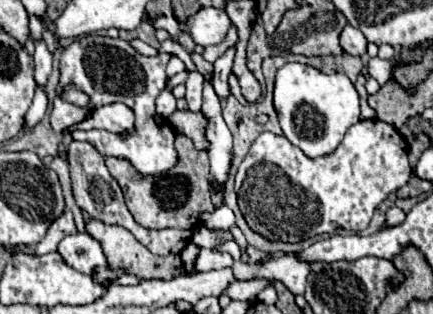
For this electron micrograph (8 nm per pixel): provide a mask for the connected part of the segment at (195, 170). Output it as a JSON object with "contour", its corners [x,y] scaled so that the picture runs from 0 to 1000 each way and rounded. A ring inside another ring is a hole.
{"contour":[[[409,427],[404,465],[413,490],[409,529],[372,561],[330,561],[321,554],[298,510],[284,503],[247,503],[242,522],[256,561],[275,580],[298,675],[307,694],[335,726],[409,726],[409,732],[441,732],[460,713],[460,682],[492,675],[497,656],[483,618],[483,510],[473,478],[455,478],[446,446]]]}

